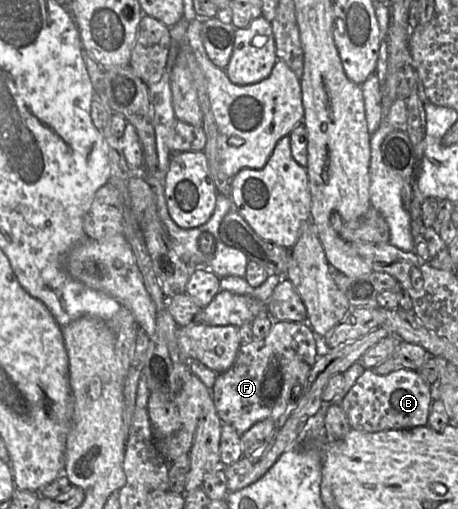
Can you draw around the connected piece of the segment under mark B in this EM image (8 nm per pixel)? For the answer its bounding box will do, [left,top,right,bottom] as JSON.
[341,369,432,432]

